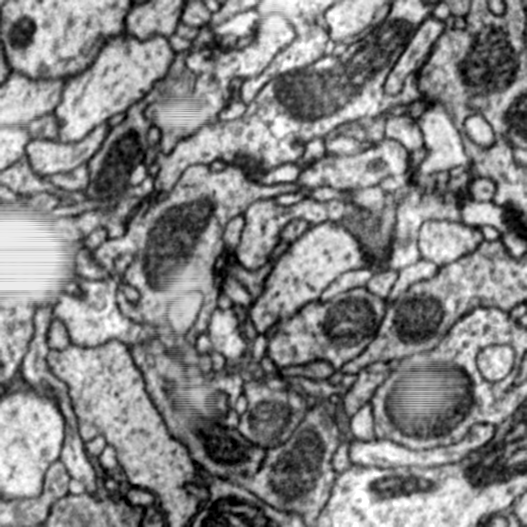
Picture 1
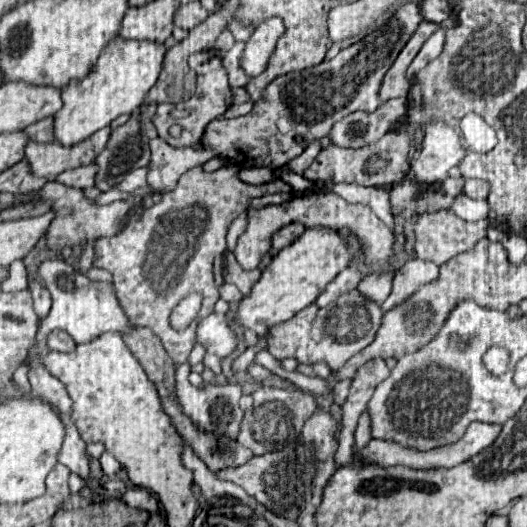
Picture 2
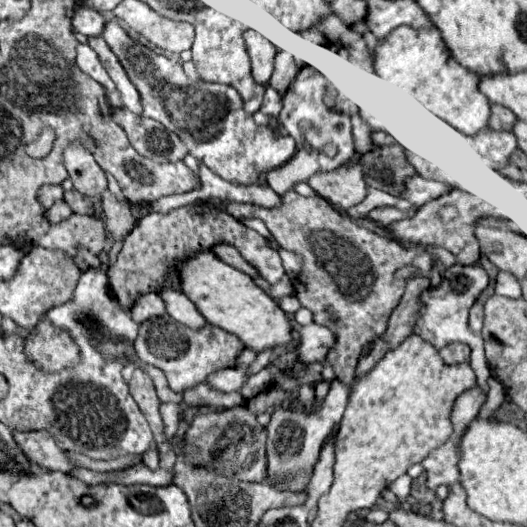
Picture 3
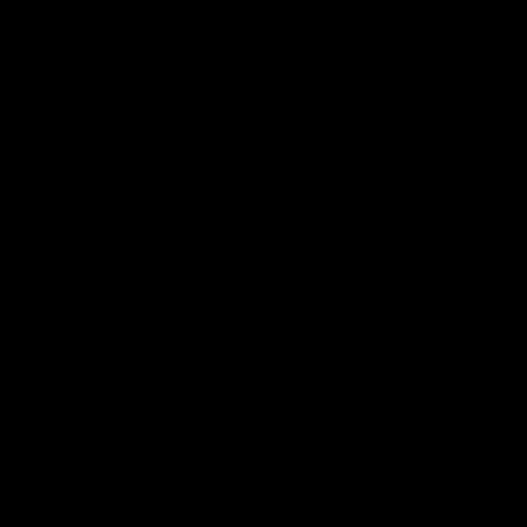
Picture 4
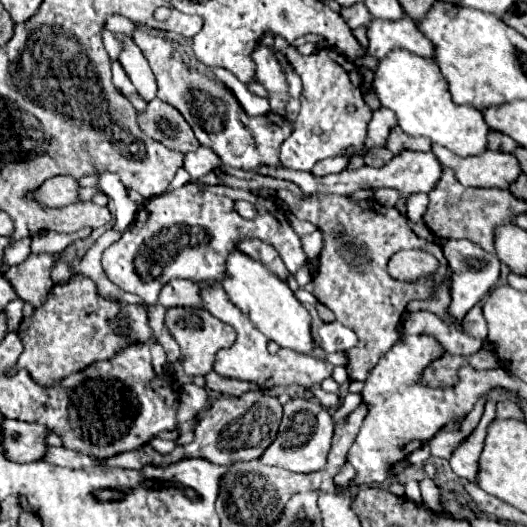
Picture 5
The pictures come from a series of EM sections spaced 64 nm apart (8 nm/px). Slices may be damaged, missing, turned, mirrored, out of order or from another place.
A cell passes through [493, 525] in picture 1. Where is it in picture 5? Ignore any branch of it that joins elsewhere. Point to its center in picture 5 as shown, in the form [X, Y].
[30, 521]

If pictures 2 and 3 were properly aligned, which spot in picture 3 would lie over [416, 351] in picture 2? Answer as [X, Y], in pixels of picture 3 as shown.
[99, 366]

